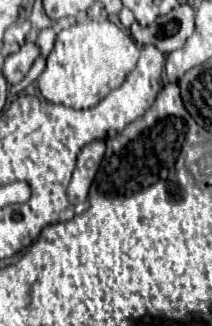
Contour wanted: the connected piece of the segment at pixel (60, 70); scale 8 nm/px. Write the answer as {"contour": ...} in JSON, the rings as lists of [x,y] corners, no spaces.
{"contour":[[[111,21],[75,23],[57,35],[55,47],[47,57],[47,67],[39,75],[39,91],[51,103],[89,109],[125,81],[131,69],[135,69],[137,59],[139,47],[129,30]]]}

